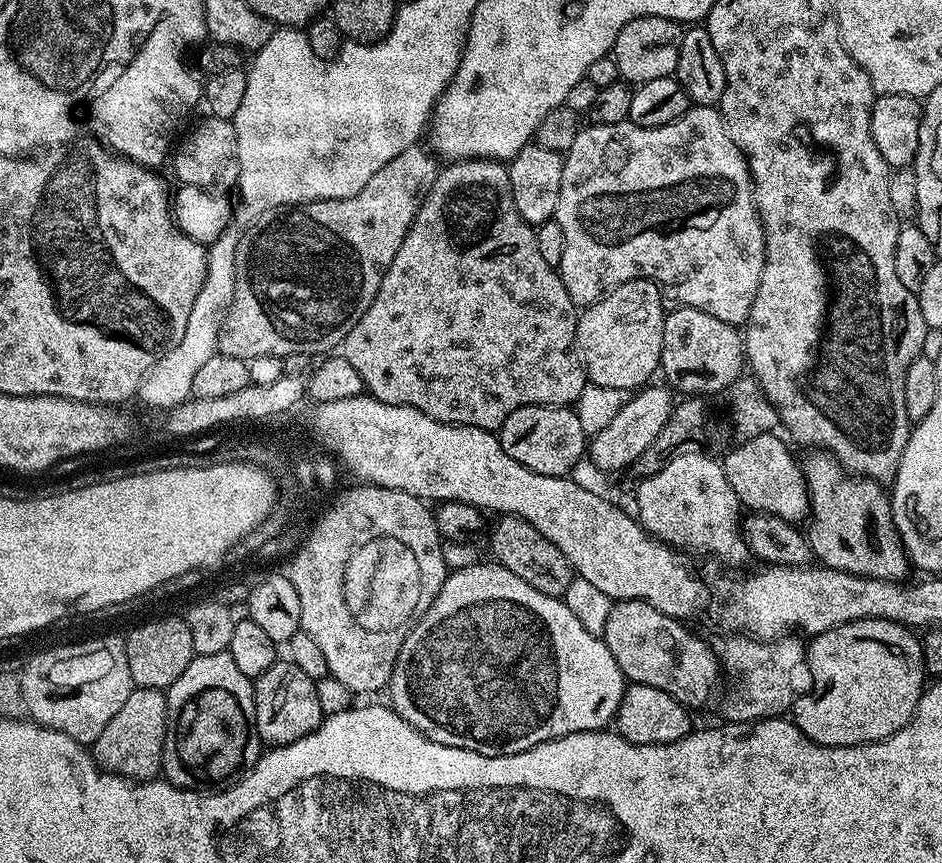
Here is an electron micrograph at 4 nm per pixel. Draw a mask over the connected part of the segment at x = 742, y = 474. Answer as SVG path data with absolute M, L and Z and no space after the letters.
M767 432L758 434L758 438L737 443L735 445L737 448L729 447L727 449L729 452L722 456L726 482L730 482L730 490L734 490L734 494L745 509L765 512L789 522L800 522L808 515L808 487L804 481L804 470L778 437L779 435Z

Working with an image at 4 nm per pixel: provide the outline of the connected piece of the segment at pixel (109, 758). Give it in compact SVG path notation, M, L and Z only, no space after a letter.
M133 687L122 710L110 718L90 751L106 772L117 772L127 780L154 780L161 775L168 725L168 697L158 688Z

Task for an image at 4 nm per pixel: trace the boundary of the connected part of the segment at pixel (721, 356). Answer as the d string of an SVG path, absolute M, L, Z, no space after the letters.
M676 306L665 315L664 329L662 330L662 354L660 355L659 371L664 372L664 376L669 380L667 383L671 385L677 393L683 394L685 397L702 396L711 398L717 392L729 388L738 377L742 375L746 368L746 357L744 355L744 341L741 333L735 327L726 322L722 322L718 318L714 318L714 314L706 314L697 308L686 308Z

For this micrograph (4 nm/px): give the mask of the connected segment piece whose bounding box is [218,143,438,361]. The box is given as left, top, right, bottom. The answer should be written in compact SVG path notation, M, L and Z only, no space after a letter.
M419 143L412 144L406 150L402 150L402 154L398 154L398 158L390 158L390 162L386 162L386 166L382 166L382 170L378 170L378 174L374 174L374 178L370 178L370 182L366 182L366 186L362 186L362 190L358 190L358 194L354 194L350 198L311 200L309 204L275 208L269 212L264 212L257 220L251 221L245 227L248 229L245 230L244 237L239 237L236 240L236 277L234 278L236 289L225 318L220 323L219 352L250 361L259 356L283 358L290 354L306 354L308 356L317 354L316 352L328 354L335 349L332 348L335 344L336 347L343 345L346 334L350 334L350 330L356 325L358 318L362 318L362 314L366 314L370 302L374 302L374 294L378 294L378 286L382 286L382 278L386 274L390 262L394 262L394 254L398 254L398 246L402 246L422 202L430 194L430 190L436 181L437 157L427 147L424 147L425 149L420 147Z

